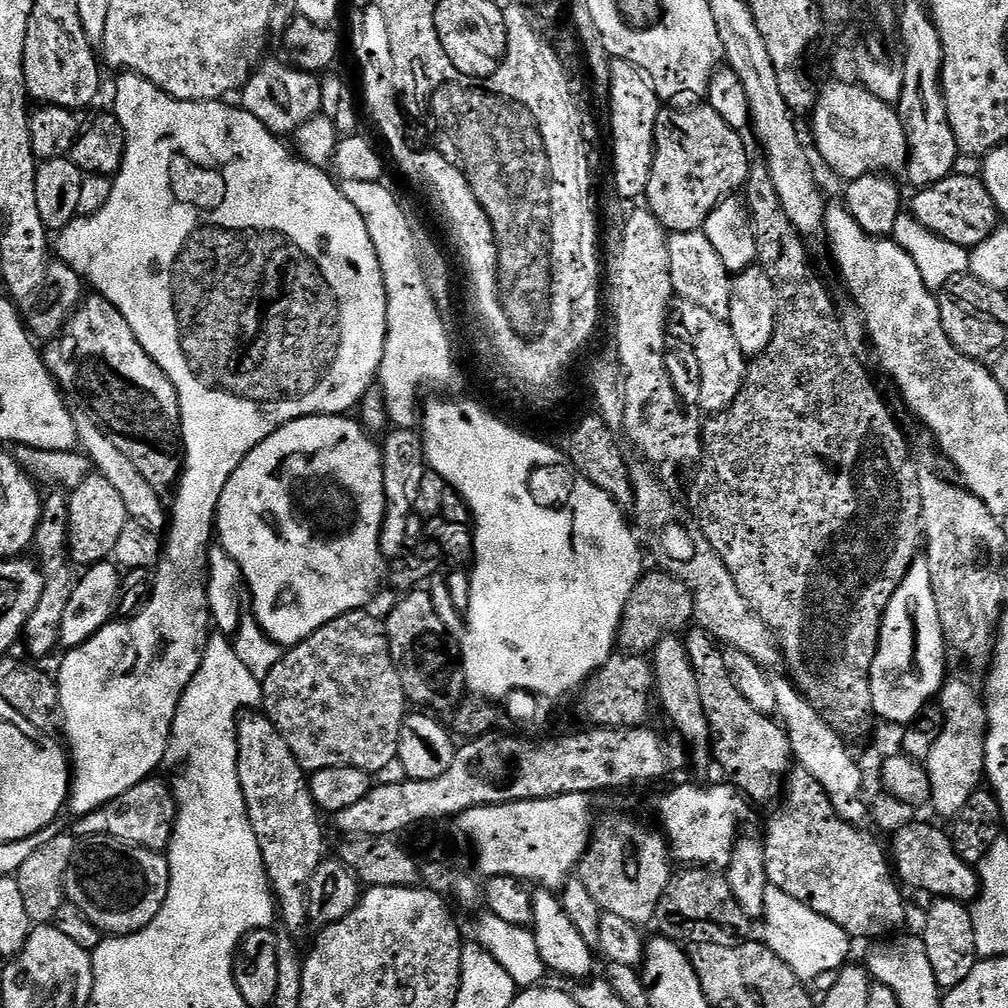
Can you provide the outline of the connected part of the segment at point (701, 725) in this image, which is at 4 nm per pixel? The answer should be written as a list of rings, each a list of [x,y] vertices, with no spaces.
[[[668,634],[660,640],[650,660],[654,665],[654,682],[658,687],[658,700],[664,703],[664,708],[668,712],[669,718],[677,727],[677,733],[681,735],[686,744],[692,747],[692,758],[694,766],[702,770],[711,757],[711,728],[705,711],[702,710],[702,694],[698,686],[696,670],[692,665],[692,659],[688,653],[688,645],[679,635]]]

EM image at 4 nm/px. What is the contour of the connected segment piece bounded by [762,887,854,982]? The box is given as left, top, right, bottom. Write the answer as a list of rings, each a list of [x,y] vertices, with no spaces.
[[[768,887],[766,890],[762,925],[768,935],[768,947],[774,948],[778,958],[782,958],[782,962],[786,962],[786,966],[794,970],[796,977],[805,982],[815,982],[818,974],[839,972],[842,967],[840,955],[850,955],[854,945],[853,938],[848,936],[842,926],[836,925],[830,918],[816,913],[810,906],[776,887]]]

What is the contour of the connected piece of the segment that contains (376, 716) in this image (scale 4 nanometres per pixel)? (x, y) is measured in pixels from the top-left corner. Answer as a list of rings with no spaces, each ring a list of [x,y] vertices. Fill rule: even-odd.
[[[361,610],[334,618],[334,622],[322,626],[322,630],[301,644],[287,649],[273,672],[263,681],[263,711],[282,738],[286,738],[290,750],[309,774],[323,768],[357,768],[377,774],[399,754],[399,734],[410,708],[410,696],[400,665],[392,656],[385,621],[370,613]]]

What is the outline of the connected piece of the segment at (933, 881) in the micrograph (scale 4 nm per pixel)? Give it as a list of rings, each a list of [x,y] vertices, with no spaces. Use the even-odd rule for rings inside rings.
[[[911,822],[905,824],[903,828],[897,828],[891,837],[894,868],[899,879],[912,888],[921,888],[922,891],[929,892],[932,898],[975,901],[980,894],[980,878],[977,869],[958,856],[952,844],[951,835],[947,831],[944,833],[942,829],[935,828],[932,824],[918,823]]]

